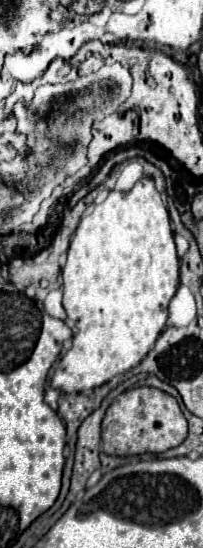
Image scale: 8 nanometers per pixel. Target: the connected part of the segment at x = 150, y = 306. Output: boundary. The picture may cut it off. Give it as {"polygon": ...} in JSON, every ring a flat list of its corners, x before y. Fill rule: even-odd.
{"polygon":[[142,177,128,193,110,191,104,203,92,205,74,231,68,247,68,259,62,267,65,322,75,322,76,331,72,347,58,361,50,385,64,393,88,391,138,365,166,327,168,301,178,289,178,271,180,263,170,229,170,217,152,177]]}

